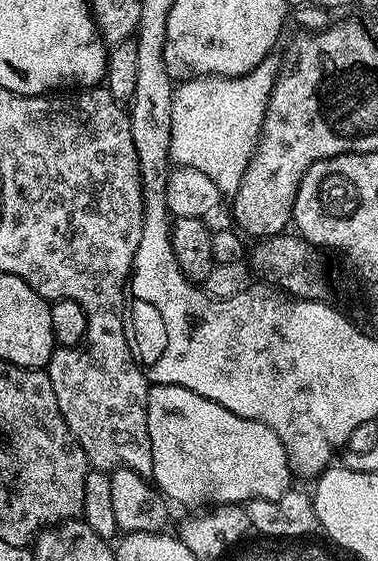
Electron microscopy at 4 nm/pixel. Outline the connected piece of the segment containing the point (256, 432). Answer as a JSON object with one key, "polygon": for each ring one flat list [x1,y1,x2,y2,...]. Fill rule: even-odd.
{"polygon":[[173,384,152,385,147,391,147,423,153,452,153,468,150,475,159,493,172,503,180,502,183,506,195,506,191,508,233,506,252,502,254,498,277,500,277,496,292,489,291,461,285,444,281,444,273,428,257,420,237,416,229,412,229,408,189,388]]}

